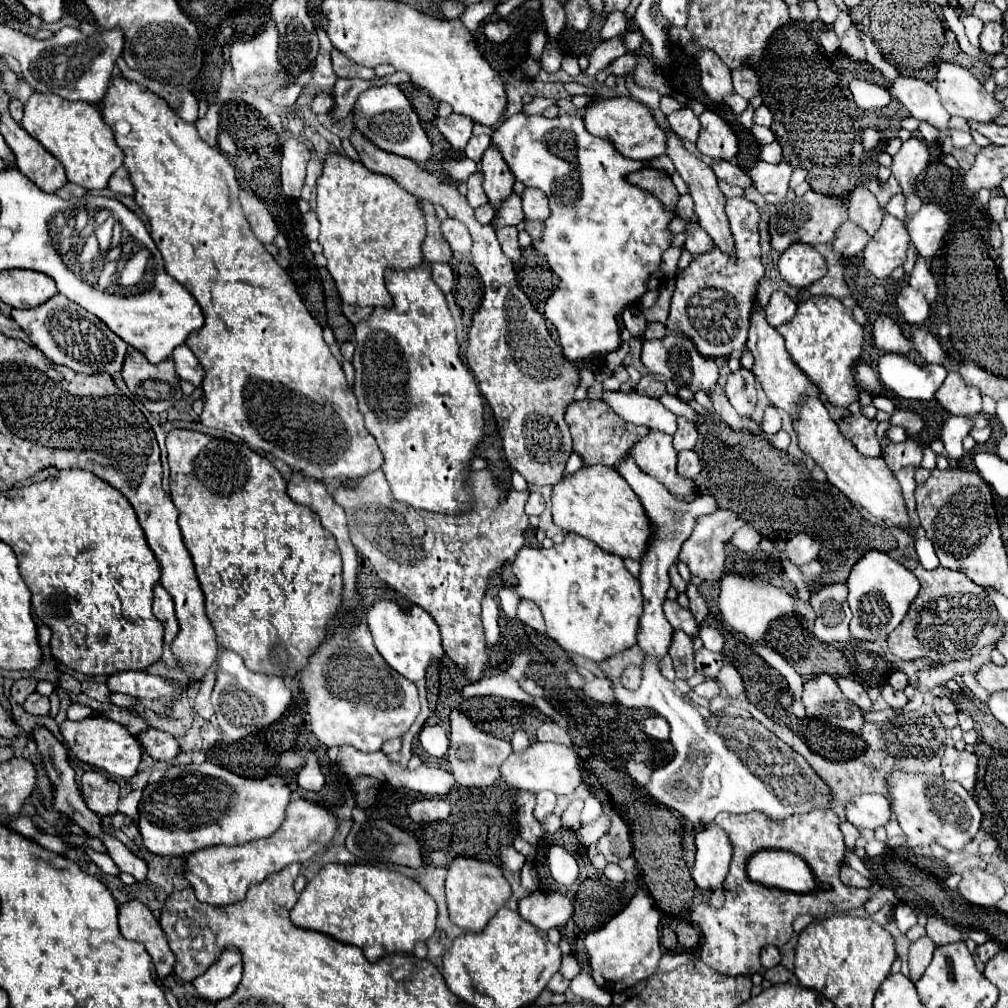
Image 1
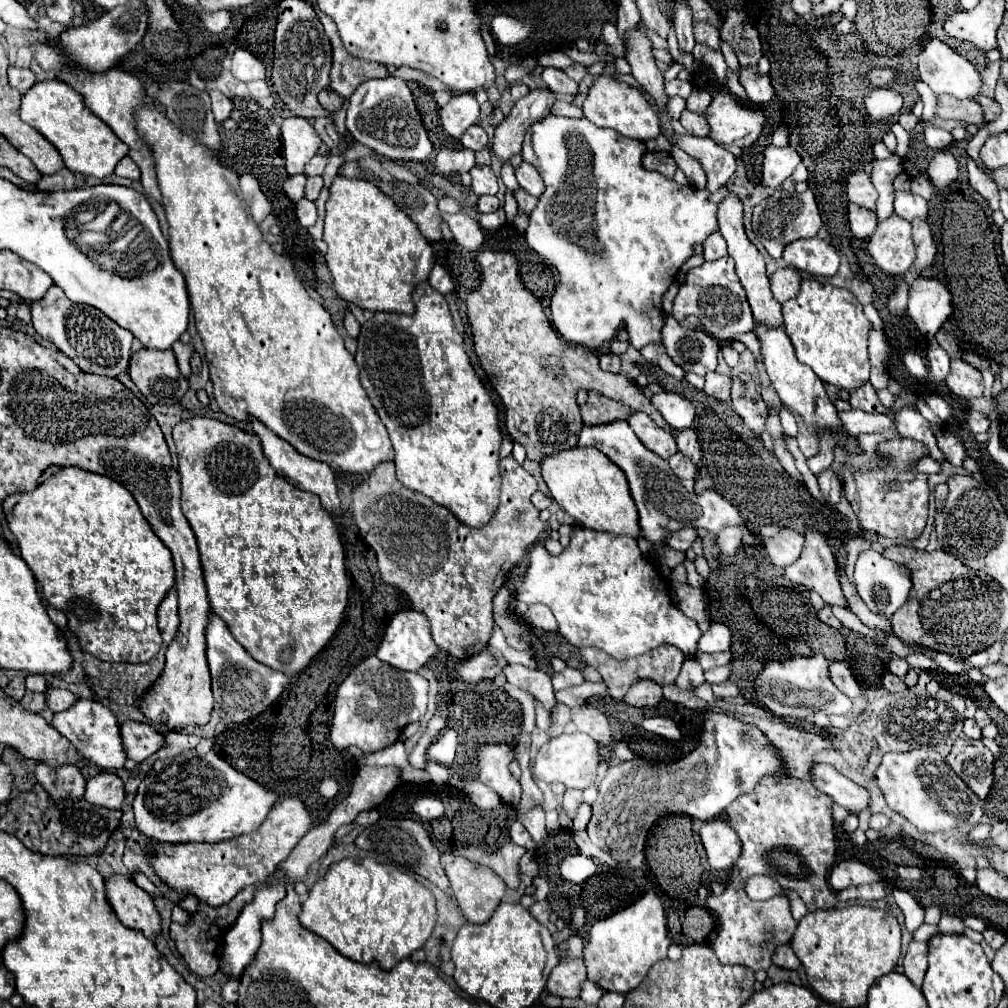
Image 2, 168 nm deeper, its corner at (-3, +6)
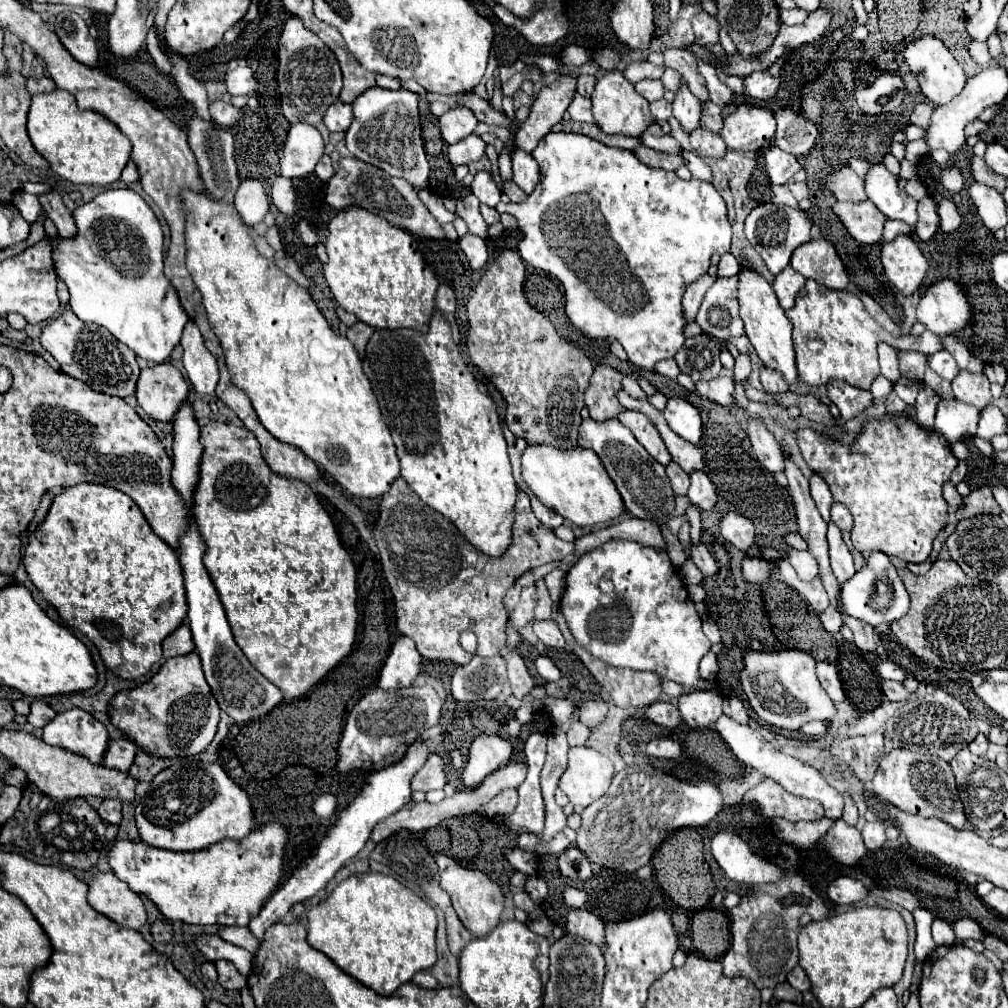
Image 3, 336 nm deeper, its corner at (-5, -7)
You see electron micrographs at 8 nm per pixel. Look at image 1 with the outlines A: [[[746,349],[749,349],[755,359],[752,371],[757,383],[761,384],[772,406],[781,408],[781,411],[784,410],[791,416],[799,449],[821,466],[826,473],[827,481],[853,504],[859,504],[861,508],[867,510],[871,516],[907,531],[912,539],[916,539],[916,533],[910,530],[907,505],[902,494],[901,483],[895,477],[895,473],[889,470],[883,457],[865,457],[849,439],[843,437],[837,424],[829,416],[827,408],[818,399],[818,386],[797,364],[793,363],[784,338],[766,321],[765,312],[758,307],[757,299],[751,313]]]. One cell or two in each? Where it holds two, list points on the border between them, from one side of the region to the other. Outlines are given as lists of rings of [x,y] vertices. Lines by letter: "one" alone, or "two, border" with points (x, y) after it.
A: two, border (817, 399), (814, 396), (804, 397), (800, 401), (797, 414), (792, 419)

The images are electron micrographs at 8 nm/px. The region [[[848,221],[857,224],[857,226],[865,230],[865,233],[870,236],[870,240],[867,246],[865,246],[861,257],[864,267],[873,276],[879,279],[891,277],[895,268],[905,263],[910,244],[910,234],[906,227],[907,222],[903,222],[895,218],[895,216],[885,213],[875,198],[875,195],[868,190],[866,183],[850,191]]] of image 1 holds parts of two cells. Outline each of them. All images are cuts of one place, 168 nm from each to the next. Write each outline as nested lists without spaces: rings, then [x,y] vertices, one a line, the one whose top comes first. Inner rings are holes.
[[[866,183],[850,191],[848,221],[857,224],[870,237],[879,230],[884,213],[884,209],[875,195],[868,190]]]
[[[884,213],[883,220],[876,234],[870,237],[865,250],[862,252],[862,263],[869,273],[879,279],[891,277],[892,272],[898,266],[903,265],[908,256],[910,234],[903,222],[891,214]]]

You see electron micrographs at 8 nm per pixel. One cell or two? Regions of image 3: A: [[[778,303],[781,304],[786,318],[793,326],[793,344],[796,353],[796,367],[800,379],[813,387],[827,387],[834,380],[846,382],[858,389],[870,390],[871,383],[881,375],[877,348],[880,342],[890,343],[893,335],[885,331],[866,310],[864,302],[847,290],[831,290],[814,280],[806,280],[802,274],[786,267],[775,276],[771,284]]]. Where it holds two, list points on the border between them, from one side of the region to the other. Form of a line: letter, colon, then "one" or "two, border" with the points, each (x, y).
A: two, border (807, 280), (797, 293), (793, 304), (785, 312)

